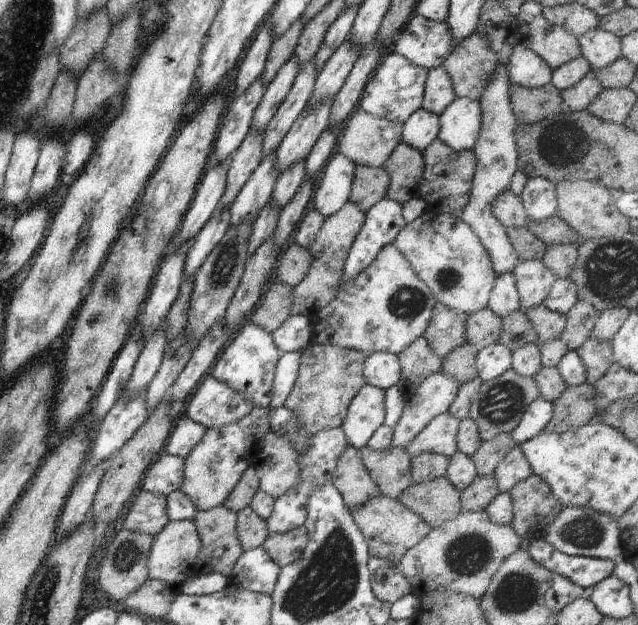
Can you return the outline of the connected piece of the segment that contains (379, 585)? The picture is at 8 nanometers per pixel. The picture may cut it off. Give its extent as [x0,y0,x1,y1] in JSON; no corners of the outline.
[368,556,414,605]

